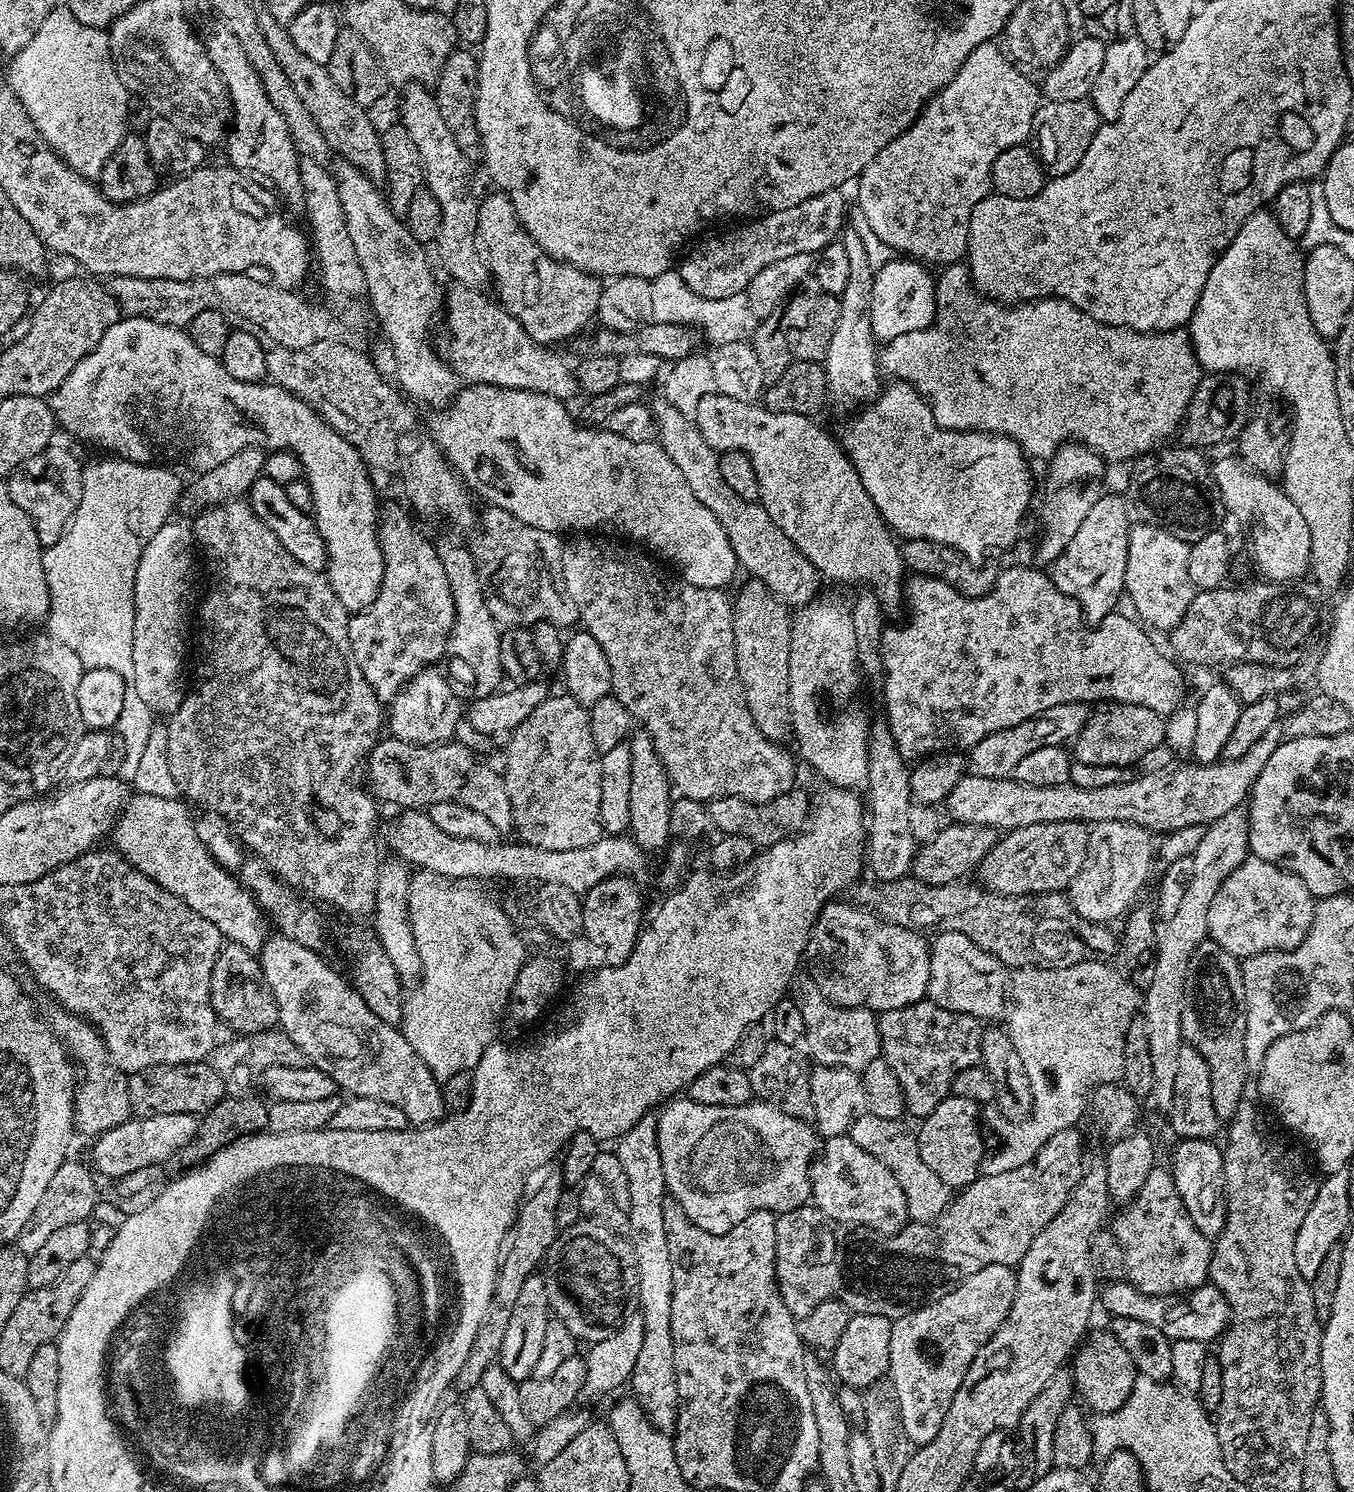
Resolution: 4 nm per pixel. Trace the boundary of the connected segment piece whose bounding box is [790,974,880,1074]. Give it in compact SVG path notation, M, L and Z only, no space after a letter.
M807 974L801 975L795 981L790 996L802 1014L803 1043L808 1044L808 1052L816 1059L817 1065L826 1068L845 1068L859 1074L866 1066L870 1066L872 1060L880 1056L877 1013L870 1011L869 1008L839 1008L836 1004L830 1003L820 993L812 977Z

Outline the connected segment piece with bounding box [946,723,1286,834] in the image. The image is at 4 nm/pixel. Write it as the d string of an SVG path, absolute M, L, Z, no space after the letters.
M1277 723L1270 726L1270 730L1266 730L1242 758L1215 764L1189 762L1177 768L1160 768L1157 772L1133 775L1130 782L1104 786L1102 790L1082 790L1071 782L1036 787L1015 778L999 780L964 774L948 795L947 819L957 824L977 824L997 830L1064 821L1080 821L1085 826L1130 822L1153 834L1177 832L1186 826L1207 826L1249 799L1258 774L1262 774L1262 766L1270 762L1270 754L1278 750L1285 736L1285 729Z

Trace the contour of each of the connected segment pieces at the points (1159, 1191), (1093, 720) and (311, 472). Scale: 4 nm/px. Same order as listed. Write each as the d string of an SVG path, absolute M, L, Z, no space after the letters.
M1161 1166L1152 1168L1139 1196L1127 1201L1125 1208L1128 1209L1118 1213L1116 1221L1114 1216L1110 1230L1122 1246L1127 1283L1142 1290L1142 1294L1161 1298L1176 1298L1209 1283L1208 1267L1212 1261L1213 1245L1209 1237L1204 1236L1198 1226L1194 1226L1194 1222L1190 1222L1190 1214L1186 1214L1182 1198L1174 1186L1171 1171L1165 1167L1162 1169Z
M1104 702L1089 715L1087 722L1074 739L1075 759L1090 766L1132 768L1143 756L1148 756L1164 740L1164 724L1159 712L1137 704Z
M125 315L106 334L102 342L70 370L66 382L50 397L56 423L80 440L101 444L108 454L115 454L136 464L147 464L153 459L155 448L172 448L180 456L188 456L188 464L197 473L213 470L219 463L234 458L249 446L263 450L284 450L292 452L304 467L304 476L314 494L312 512L316 530L322 534L328 563L326 579L342 606L349 613L363 612L374 602L380 589L384 573L384 555L380 549L378 535L378 508L376 492L372 489L370 469L345 436L339 436L323 420L316 409L271 382L238 382L230 378L220 365L219 359L202 354L189 338L187 331L179 327L159 324L142 315Z

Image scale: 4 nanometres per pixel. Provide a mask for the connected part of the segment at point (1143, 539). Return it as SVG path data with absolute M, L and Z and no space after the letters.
M1151 523L1131 525L1128 533L1124 591L1127 599L1132 599L1137 612L1135 615L1143 623L1149 629L1157 628L1161 634L1167 634L1178 626L1178 622L1182 622L1182 614L1186 614L1186 606L1190 606L1194 595L1190 570L1186 570L1190 546L1182 542L1182 538L1174 538L1174 534L1170 534L1159 523Z

